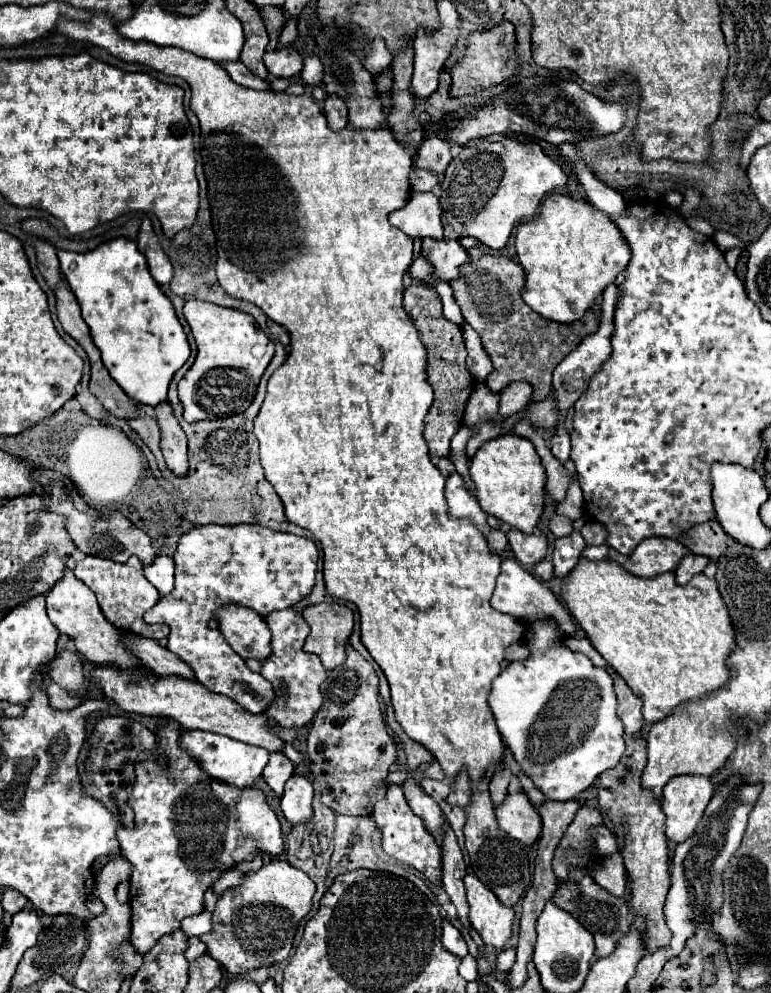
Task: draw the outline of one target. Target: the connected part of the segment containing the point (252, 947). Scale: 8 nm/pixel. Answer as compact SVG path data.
M265 858L259 870L249 872L239 886L219 896L213 912L213 930L201 936L207 954L221 962L231 974L283 962L291 952L299 920L311 910L313 894L315 882L305 872L289 866L285 860Z

